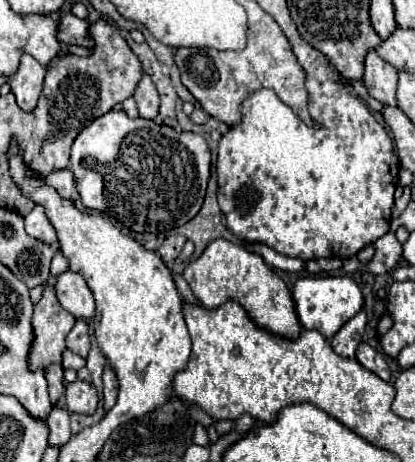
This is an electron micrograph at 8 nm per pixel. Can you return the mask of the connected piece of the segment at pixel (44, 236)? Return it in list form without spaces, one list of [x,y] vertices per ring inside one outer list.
[[[34,206],[34,210],[24,216],[24,222],[26,222],[26,232],[32,238],[36,238],[44,244],[56,244],[56,232],[54,232],[50,220],[46,218],[42,206]]]

